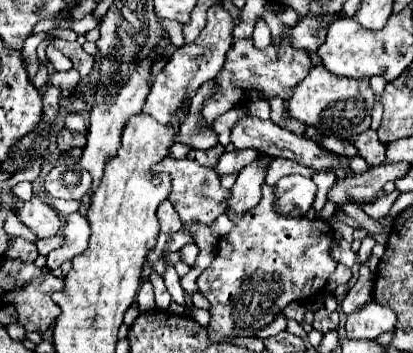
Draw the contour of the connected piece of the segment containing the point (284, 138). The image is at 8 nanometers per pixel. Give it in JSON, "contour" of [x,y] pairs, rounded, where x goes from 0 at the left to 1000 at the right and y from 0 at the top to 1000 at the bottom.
{"contour":[[[588,329],[569,346],[569,357],[559,363],[559,408],[569,419],[617,419],[627,431],[642,431],[661,448],[700,448],[700,453],[714,453],[724,465],[738,465],[738,470],[753,470],[763,476],[768,487],[777,482],[806,482],[806,470],[826,465],[840,487],[840,499],[850,499],[855,487],[845,482],[845,459],[840,459],[840,442],[816,442],[816,436],[801,436],[797,425],[782,425],[777,414],[768,414],[758,397],[748,391],[734,391],[734,385],[719,385],[709,380],[705,368],[695,363],[680,363],[676,351],[666,351],[661,340],[632,340],[622,329]]]}

